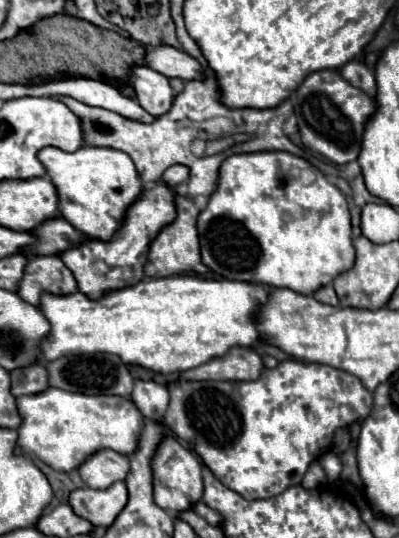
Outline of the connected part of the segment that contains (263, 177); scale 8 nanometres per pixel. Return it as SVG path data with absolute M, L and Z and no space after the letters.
M289 152L233 154L221 164L219 186L197 220L203 264L227 280L269 284L299 294L313 294L333 282L341 272L353 268L355 250L351 242L351 218L347 200L339 188L309 166L307 160Z

